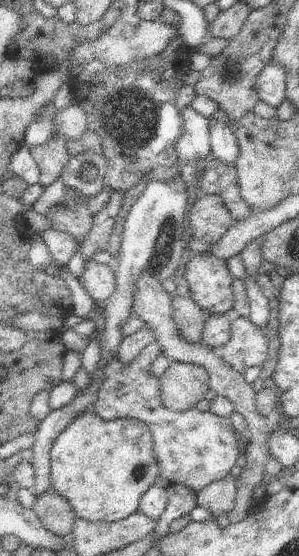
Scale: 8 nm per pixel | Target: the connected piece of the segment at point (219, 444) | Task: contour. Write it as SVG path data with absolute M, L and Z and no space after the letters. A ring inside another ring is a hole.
M148 343L132 363L126 367L120 363L119 355L104 367L106 379L100 385L96 403L90 408L106 421L122 417L135 418L146 423L154 441L154 457L158 457L160 477L158 483L170 486L182 483L195 494L218 479L224 479L237 468L237 460L243 447L236 441L235 428L230 418L222 418L211 411L202 413L196 408L174 412L167 408L160 397L160 378L152 373L152 362L163 354L161 345Z

